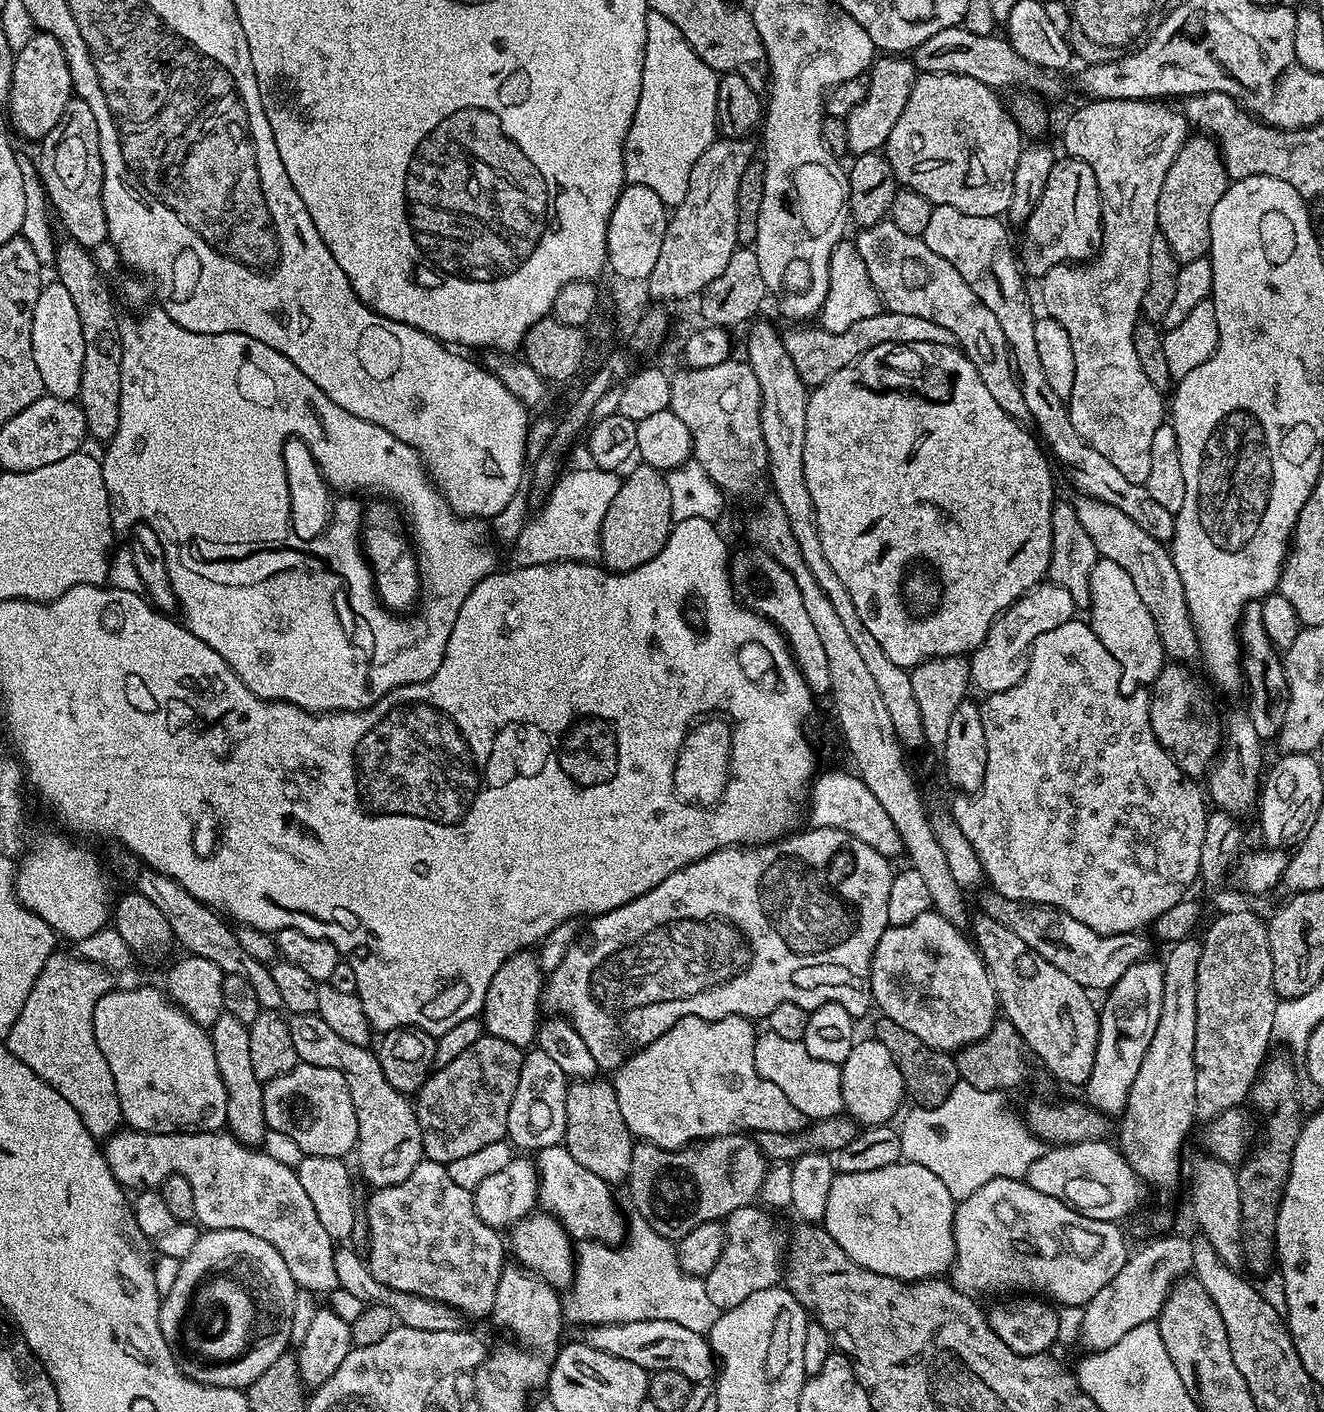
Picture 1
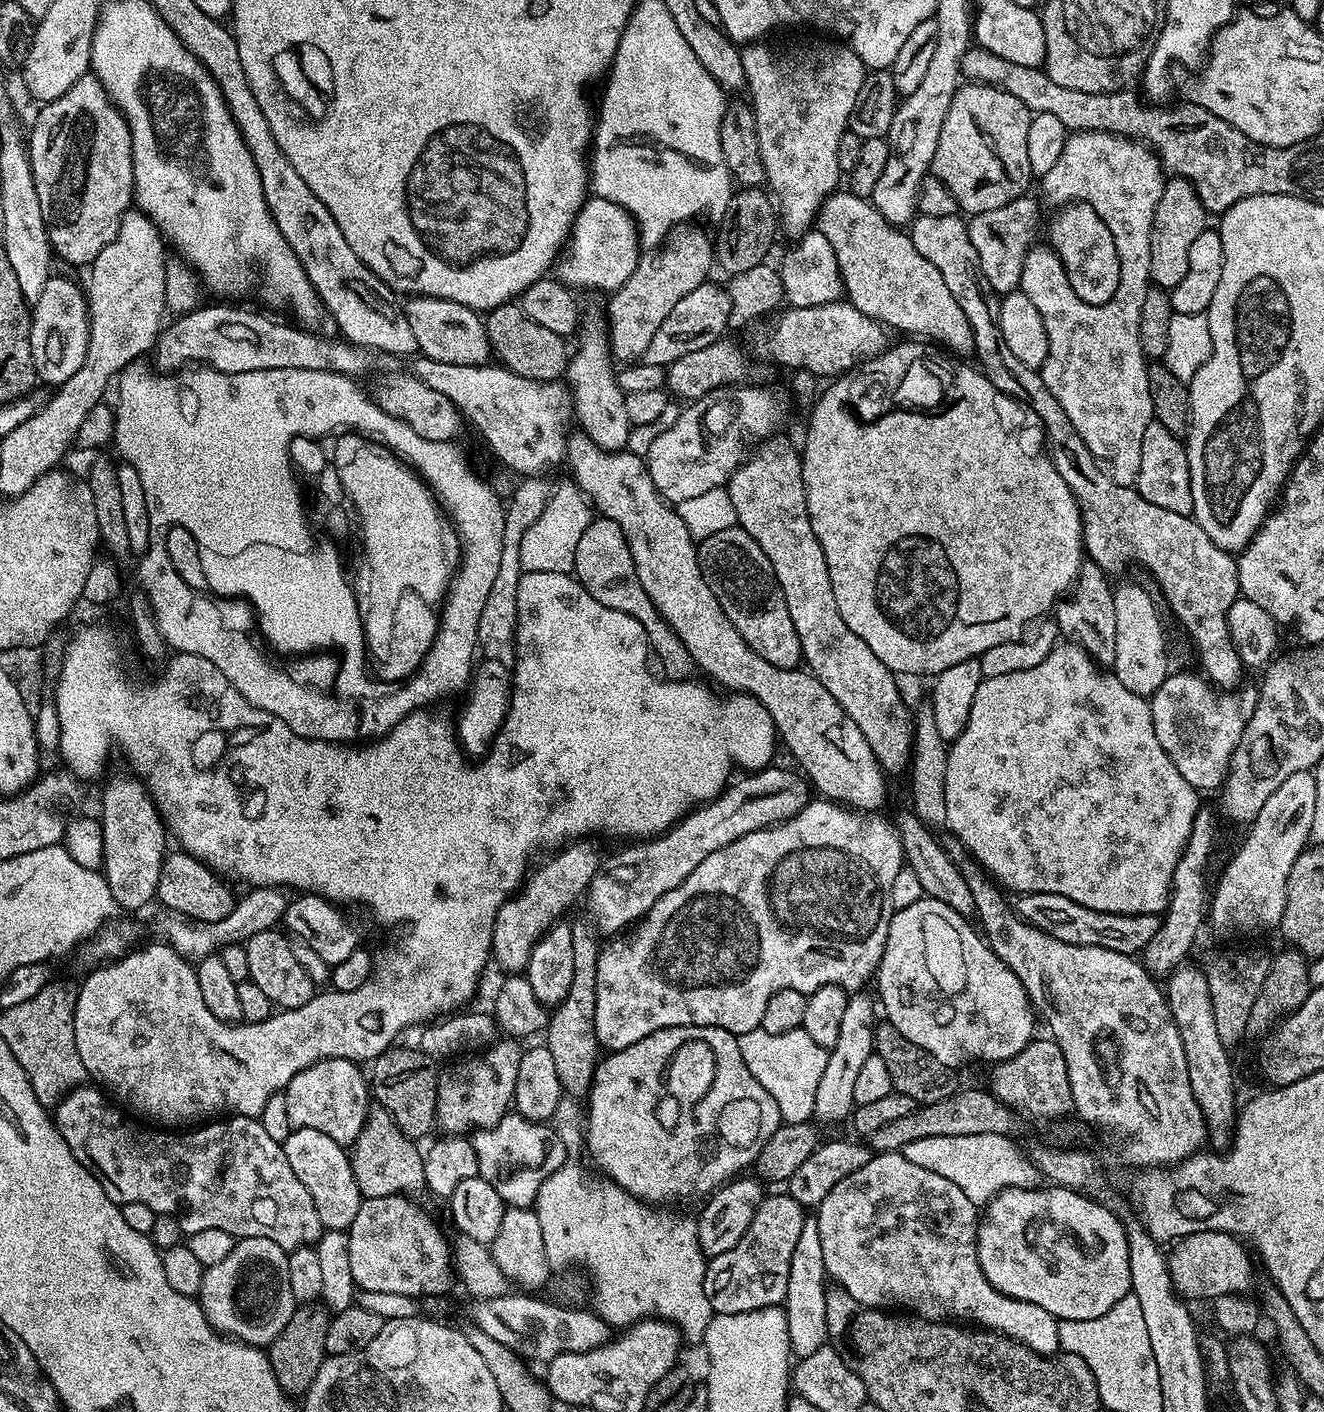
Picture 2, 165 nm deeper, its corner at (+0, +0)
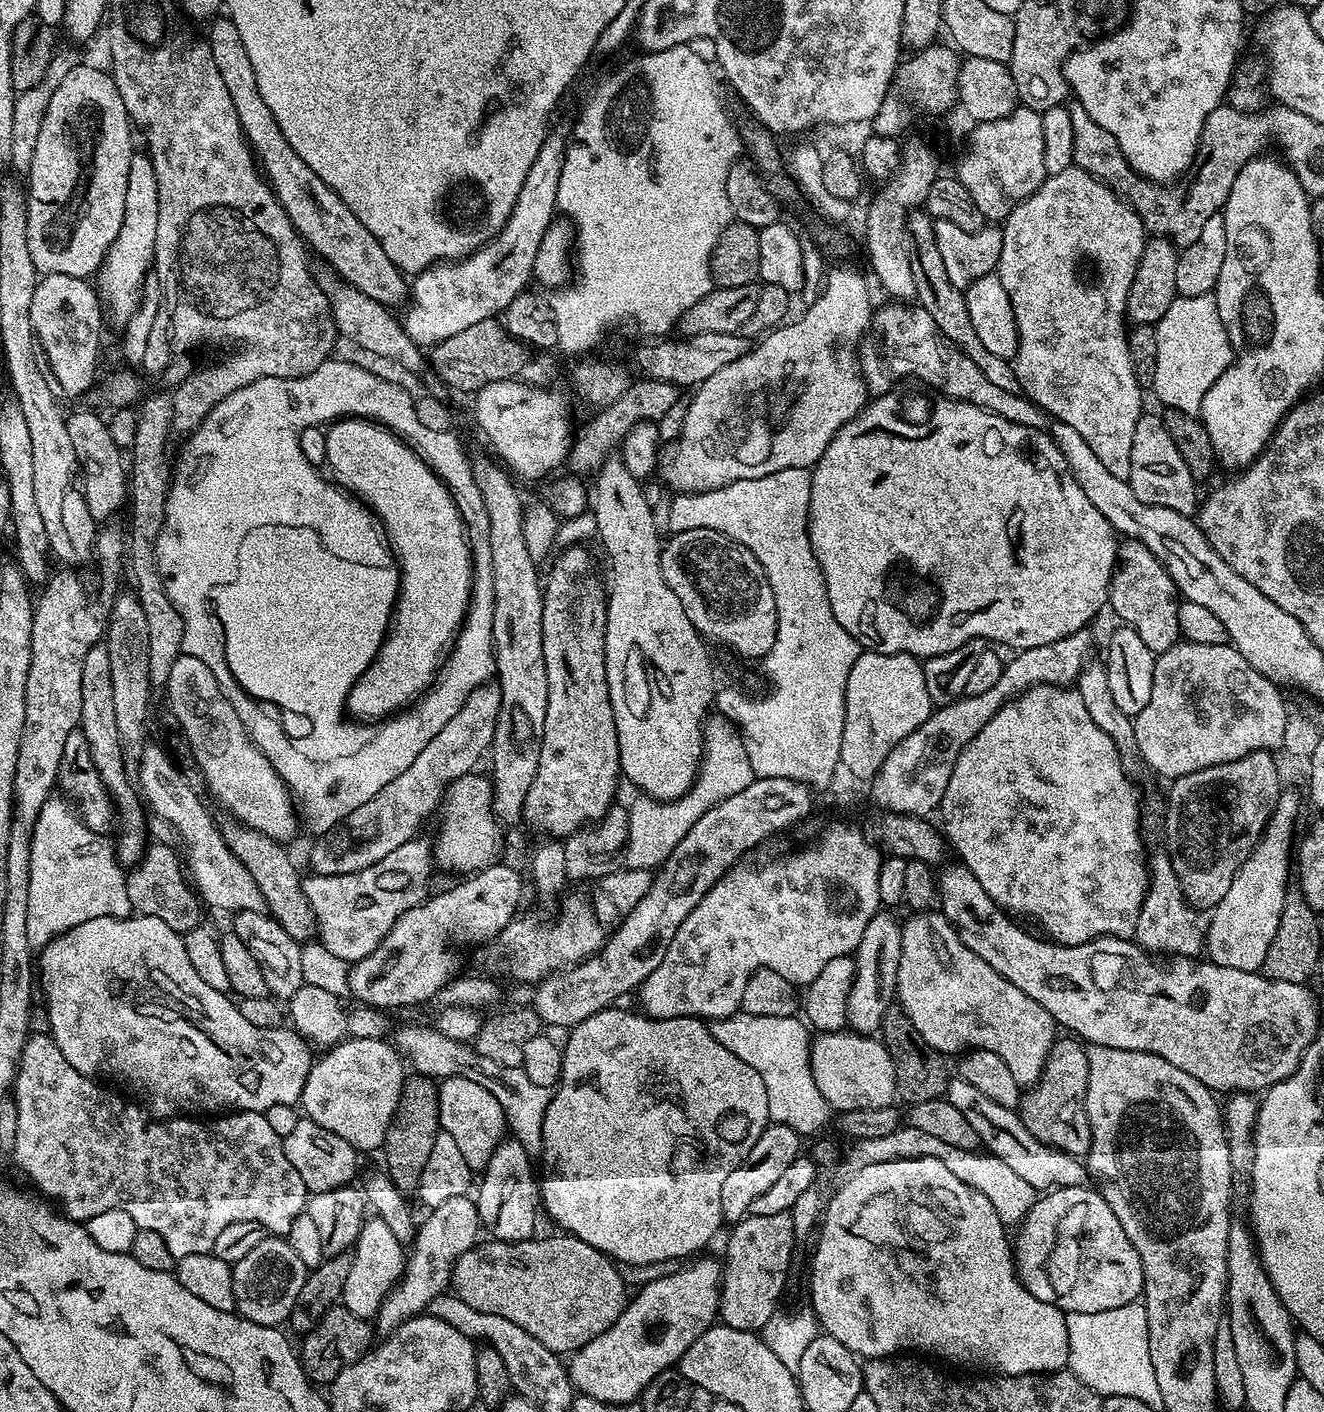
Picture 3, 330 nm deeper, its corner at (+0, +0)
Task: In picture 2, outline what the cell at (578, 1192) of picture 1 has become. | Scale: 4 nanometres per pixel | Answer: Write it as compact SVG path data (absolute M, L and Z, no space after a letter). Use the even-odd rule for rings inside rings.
M507 1114L494 1126L475 1129L470 1139L474 1154L478 1154L479 1175L486 1182L490 1182L490 1186L494 1186L494 1190L503 1198L505 1205L514 1208L532 1208L545 1175L558 1170L567 1158L567 1147L556 1133L555 1127L544 1122L527 1120L519 1114Z

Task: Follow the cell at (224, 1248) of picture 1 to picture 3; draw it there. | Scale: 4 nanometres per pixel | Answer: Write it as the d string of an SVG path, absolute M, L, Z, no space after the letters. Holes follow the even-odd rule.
M265 1238L254 1246L254 1250L250 1250L250 1254L246 1254L246 1258L232 1265L235 1311L245 1320L258 1322L262 1326L283 1325L294 1310L298 1290L302 1290L302 1282L308 1273L309 1269L305 1268L302 1258L290 1250L287 1239ZM262 1264L264 1268L260 1268ZM258 1270L264 1270L264 1274L258 1274Z

